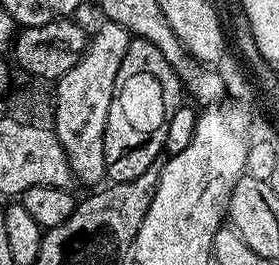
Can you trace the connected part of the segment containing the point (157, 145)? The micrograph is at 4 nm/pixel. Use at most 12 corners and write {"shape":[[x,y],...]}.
{"shape":[[130,39],[103,138],[105,175],[131,182],[165,152],[183,87]]}

